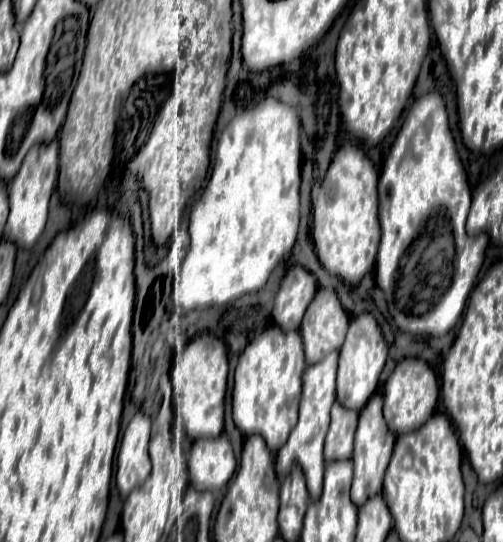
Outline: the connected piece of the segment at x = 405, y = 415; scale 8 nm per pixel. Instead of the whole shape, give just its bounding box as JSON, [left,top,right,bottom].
[383,359,439,437]

